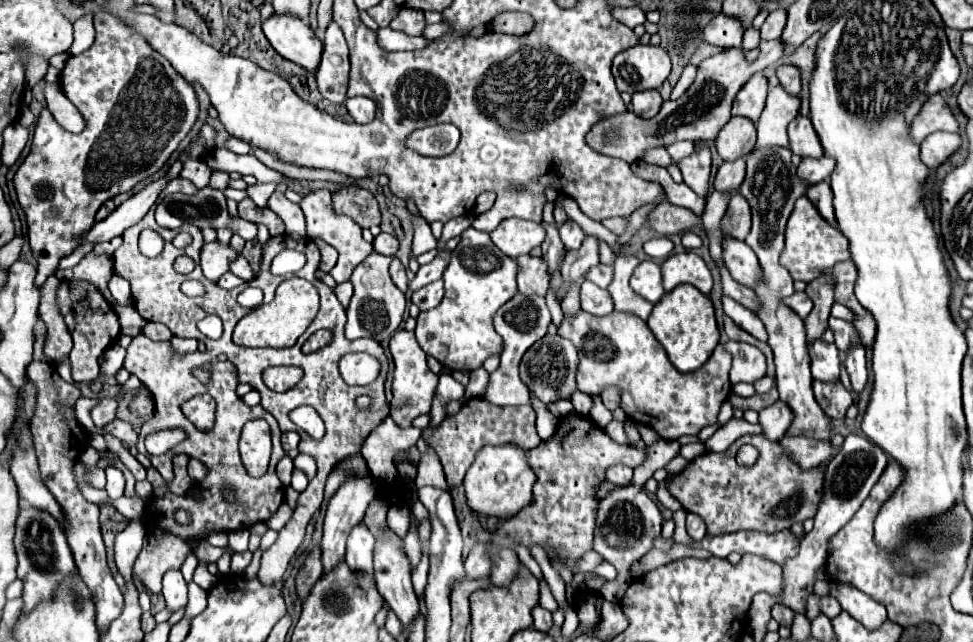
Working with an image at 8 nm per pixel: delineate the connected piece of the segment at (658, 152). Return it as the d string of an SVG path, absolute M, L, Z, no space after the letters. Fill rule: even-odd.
M655 148L655 150L649 150L645 156L643 156L643 162L647 164L657 164L657 166L667 166L671 164L671 158L667 152L663 152L663 148Z

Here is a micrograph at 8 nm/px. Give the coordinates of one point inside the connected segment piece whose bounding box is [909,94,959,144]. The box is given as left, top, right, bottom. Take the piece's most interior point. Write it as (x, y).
(935, 115)

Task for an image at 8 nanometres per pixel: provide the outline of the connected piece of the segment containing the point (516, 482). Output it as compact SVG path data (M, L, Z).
M485 446L467 470L463 486L473 512L487 518L509 518L533 502L535 474L525 460L525 450L513 446Z

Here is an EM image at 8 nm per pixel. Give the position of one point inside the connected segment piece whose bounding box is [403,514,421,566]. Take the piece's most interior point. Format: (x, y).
(411, 542)

